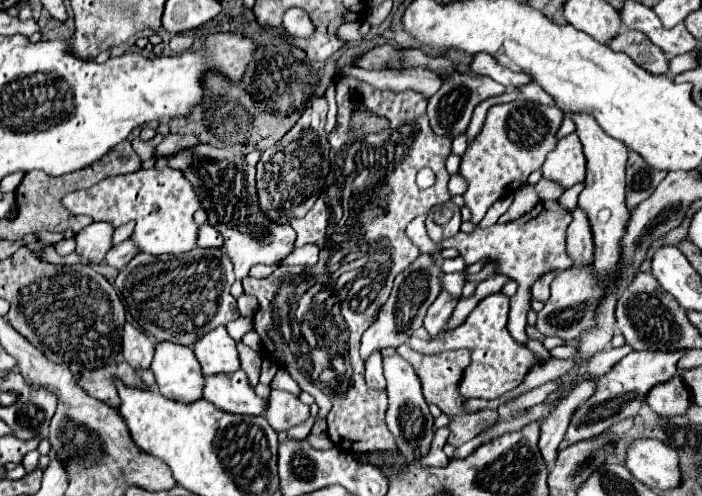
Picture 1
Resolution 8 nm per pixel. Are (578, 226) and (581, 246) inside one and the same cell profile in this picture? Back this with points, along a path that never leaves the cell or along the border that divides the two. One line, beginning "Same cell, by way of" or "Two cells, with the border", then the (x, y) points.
Same cell, by way of (579, 245)

